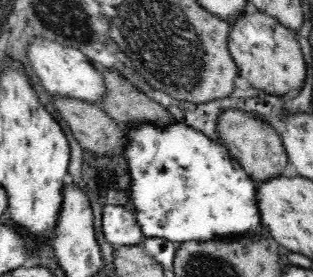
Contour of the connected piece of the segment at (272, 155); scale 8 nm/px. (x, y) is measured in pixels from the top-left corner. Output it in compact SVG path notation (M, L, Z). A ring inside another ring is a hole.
M224 111L217 123L218 136L221 142L229 148L232 156L239 161L244 171L254 182L266 182L267 178L283 176L289 159L285 152L285 145L279 133L260 118L260 114L244 111Z

